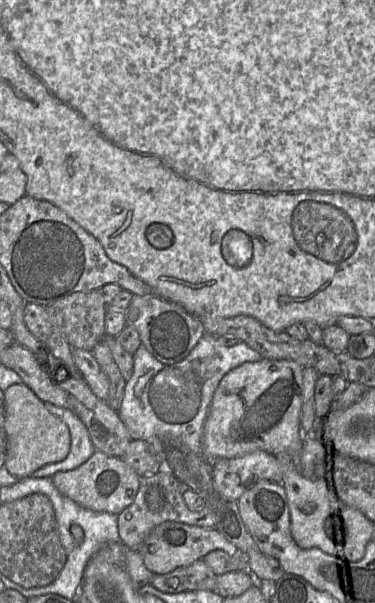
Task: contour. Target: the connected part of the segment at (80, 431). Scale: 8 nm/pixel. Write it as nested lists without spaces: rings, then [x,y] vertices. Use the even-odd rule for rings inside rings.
[[[50,403],[45,404],[50,413],[67,424],[71,435],[71,446],[67,457],[63,461],[36,470],[32,475],[34,477],[52,477],[57,472],[74,470],[85,463],[96,451],[87,427],[72,410]]]

